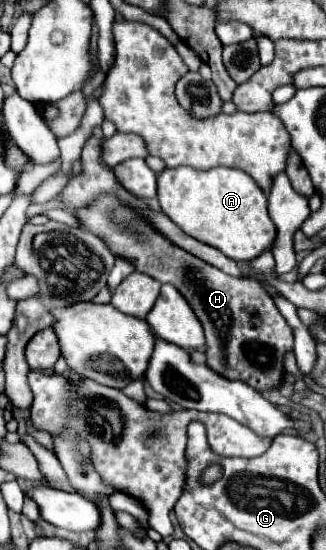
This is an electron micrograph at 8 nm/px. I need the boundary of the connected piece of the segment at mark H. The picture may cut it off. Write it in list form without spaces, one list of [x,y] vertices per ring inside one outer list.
[[[101,197],[99,203],[95,201],[87,207],[87,211],[79,211],[77,217],[91,233],[107,241],[113,255],[131,259],[137,271],[147,273],[161,283],[173,283],[183,293],[205,329],[205,353],[211,369],[223,373],[225,377],[247,381],[257,391],[279,385],[283,375],[283,355],[293,349],[293,333],[283,315],[277,311],[273,299],[257,281],[225,275],[213,265],[191,257],[191,253],[179,249],[177,245],[169,245],[165,237],[159,237],[155,229],[149,229],[137,211],[117,201],[117,197]]]

